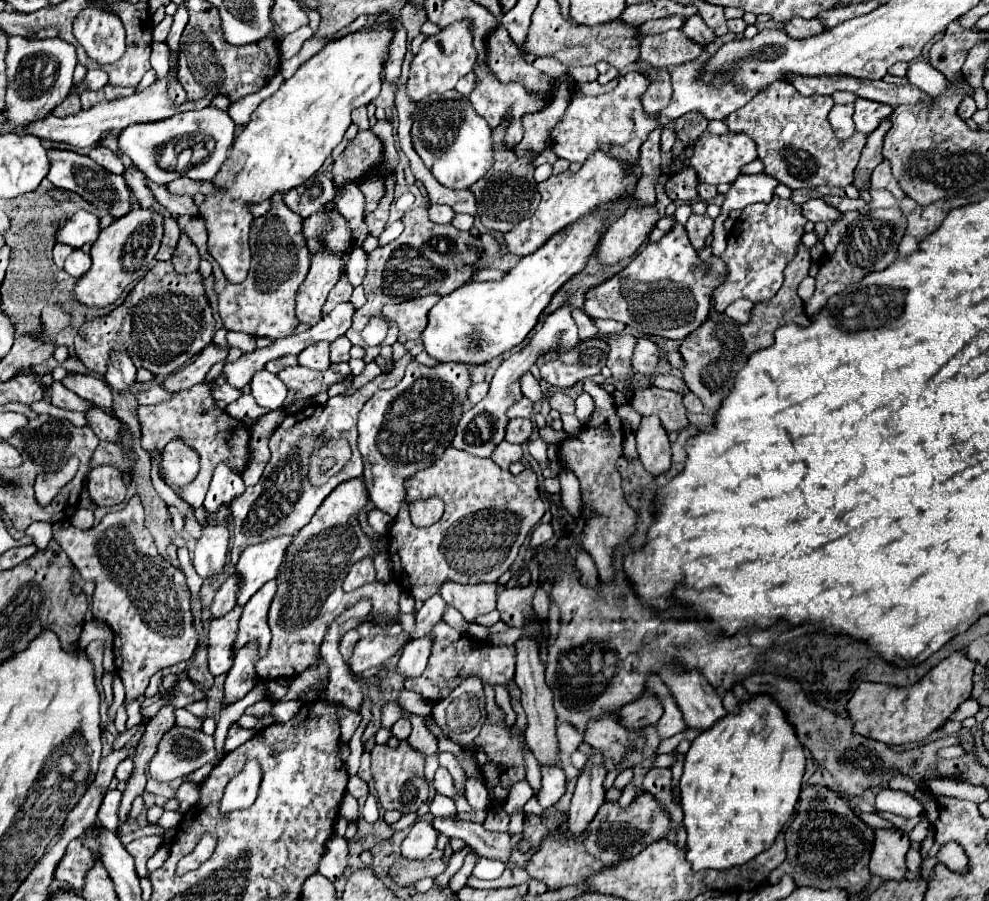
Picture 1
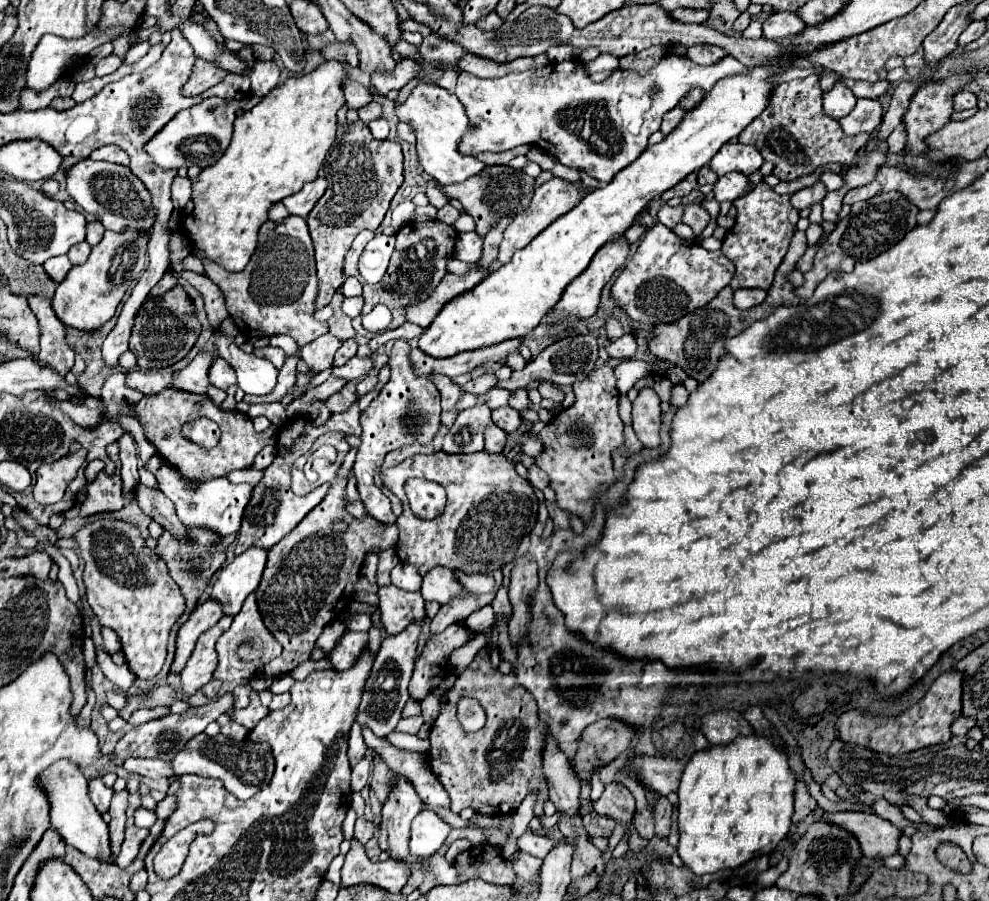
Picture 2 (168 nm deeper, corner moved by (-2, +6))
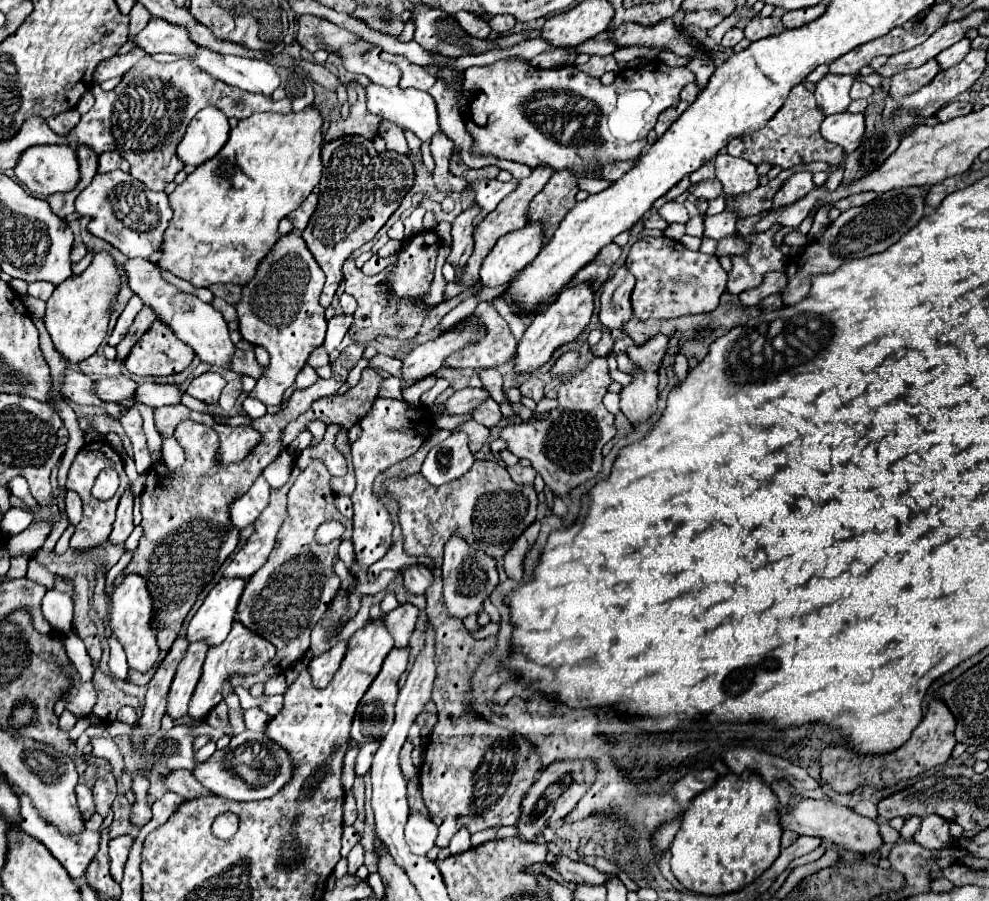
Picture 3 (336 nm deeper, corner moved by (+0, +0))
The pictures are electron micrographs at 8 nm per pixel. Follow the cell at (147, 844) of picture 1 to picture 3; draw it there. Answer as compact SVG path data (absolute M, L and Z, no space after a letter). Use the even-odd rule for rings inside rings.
M118 836L114 840L110 840L110 874L114 876L116 882L122 880L122 870L124 870L124 864L128 860L128 852L132 848L132 838L130 836Z

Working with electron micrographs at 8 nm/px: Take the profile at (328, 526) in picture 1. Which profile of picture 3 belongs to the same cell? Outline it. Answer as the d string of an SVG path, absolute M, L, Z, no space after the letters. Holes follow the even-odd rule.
M312 462L288 492L288 518L282 522L282 528L278 532L278 544L274 546L270 560L248 580L238 602L238 614L234 616L236 622L272 642L278 652L274 660L270 660L270 664L266 664L266 668L262 668L262 672L258 674L230 676L232 686L242 686L248 690L252 684L266 682L270 676L282 674L292 668L290 664L294 664L310 648L310 632L340 588L340 578L332 570L332 560L338 554L340 540L352 536L352 522L336 510L334 492L328 486L330 478L332 476L324 466ZM328 520L342 522L346 532L342 538L332 540L328 546L322 546L314 540L314 532L322 522Z

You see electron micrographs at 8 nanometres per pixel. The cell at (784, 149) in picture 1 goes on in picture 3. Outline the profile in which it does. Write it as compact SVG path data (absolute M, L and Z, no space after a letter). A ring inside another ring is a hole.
M802 84L794 86L788 94L788 100L784 102L784 106L776 112L776 116L758 132L754 134L746 134L746 136L738 136L734 138L726 148L730 156L736 158L744 158L752 164L760 164L764 160L768 160L770 164L782 166L782 168L790 168L796 164L808 164L808 162L826 162L830 166L840 166L844 162L846 152L832 144L826 142L820 136L820 122L824 120L824 112L822 108L816 104L816 98L812 92L808 92Z

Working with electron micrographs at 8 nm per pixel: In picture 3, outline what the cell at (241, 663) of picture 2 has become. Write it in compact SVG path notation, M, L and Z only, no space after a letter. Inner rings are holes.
M234 622L228 638L220 646L210 648L208 654L206 654L200 682L198 682L198 686L196 686L196 690L194 690L192 698L190 698L190 704L188 704L188 716L194 722L206 720L206 716L222 702L220 686L222 686L222 682L228 680L230 674L256 674L256 672L260 672L264 668L264 664L268 660L274 658L274 654L276 654L276 648L268 640L264 640L258 634L246 630L240 622Z

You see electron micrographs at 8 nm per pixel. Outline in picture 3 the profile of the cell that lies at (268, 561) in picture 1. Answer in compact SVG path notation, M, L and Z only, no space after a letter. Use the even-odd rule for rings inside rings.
M222 578L210 590L194 618L188 622L186 628L188 642L206 642L208 646L222 644L232 628L232 620L244 586L246 586L244 580Z

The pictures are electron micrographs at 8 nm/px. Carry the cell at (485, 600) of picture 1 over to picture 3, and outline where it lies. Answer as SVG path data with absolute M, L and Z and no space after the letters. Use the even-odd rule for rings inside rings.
M406 566L402 568L402 578L406 590L412 594L424 594L432 584L432 574L426 566Z

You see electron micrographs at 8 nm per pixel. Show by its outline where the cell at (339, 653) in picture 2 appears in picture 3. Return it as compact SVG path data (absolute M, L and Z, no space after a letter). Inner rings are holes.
M336 640L330 650L312 658L312 662L308 666L308 672L310 672L314 688L326 688L328 686L330 678L340 668L340 662L346 654L346 644L348 644L346 640Z

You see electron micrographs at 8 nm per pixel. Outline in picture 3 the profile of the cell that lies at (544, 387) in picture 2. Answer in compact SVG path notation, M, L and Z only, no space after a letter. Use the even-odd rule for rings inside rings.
M530 378L520 386L522 396L532 398L534 402L540 402L544 398L544 382L540 378Z

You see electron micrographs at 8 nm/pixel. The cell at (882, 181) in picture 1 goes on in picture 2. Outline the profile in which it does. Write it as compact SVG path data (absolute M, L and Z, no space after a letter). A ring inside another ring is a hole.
M902 124L890 134L886 144L888 144L888 154L890 156L896 156L896 154L900 154L904 150L904 146L906 146L906 132L904 132Z

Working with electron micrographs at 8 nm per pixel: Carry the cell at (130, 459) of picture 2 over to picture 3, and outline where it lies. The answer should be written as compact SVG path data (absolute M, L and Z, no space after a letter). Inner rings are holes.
M126 490L122 494L122 500L118 504L118 512L116 512L116 522L114 522L114 530L108 538L110 544L122 544L130 532L134 530L134 524L132 524L132 508L134 508L134 502L132 502L132 494L130 490Z

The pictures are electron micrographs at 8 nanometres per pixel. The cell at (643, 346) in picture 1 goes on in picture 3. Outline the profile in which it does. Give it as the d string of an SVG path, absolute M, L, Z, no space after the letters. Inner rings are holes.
M604 332L602 338L600 338L600 342L596 346L592 346L590 350L592 350L594 356L606 356L608 352L612 352L612 346L614 346L614 338L608 332Z

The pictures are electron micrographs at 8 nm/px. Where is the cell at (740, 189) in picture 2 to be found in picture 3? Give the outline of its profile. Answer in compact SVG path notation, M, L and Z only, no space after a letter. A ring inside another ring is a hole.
M712 178L712 180L702 180L698 184L694 184L690 188L690 194L696 198L706 198L706 200L714 200L718 194L722 194L722 184Z

